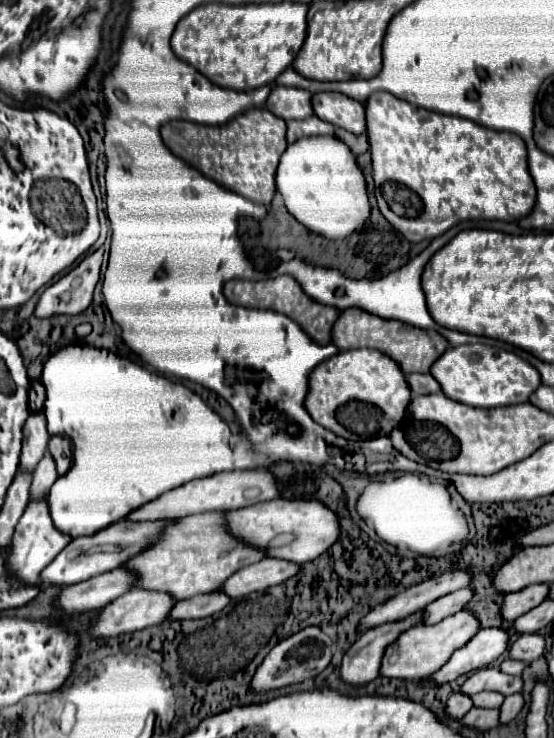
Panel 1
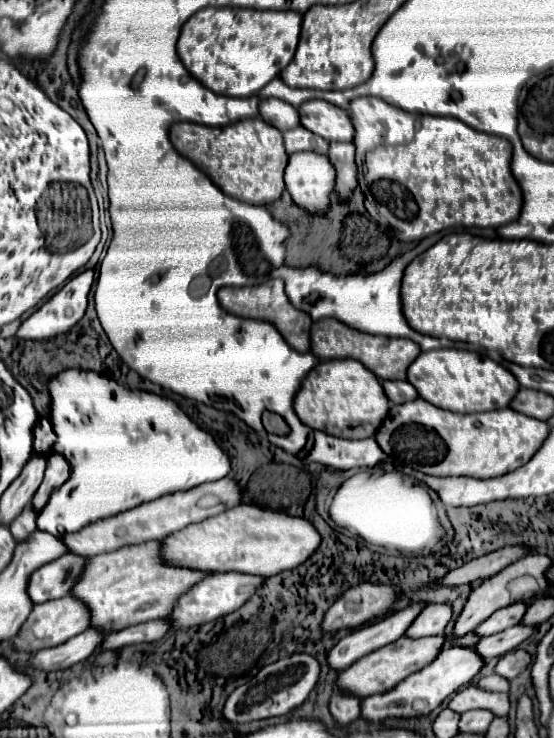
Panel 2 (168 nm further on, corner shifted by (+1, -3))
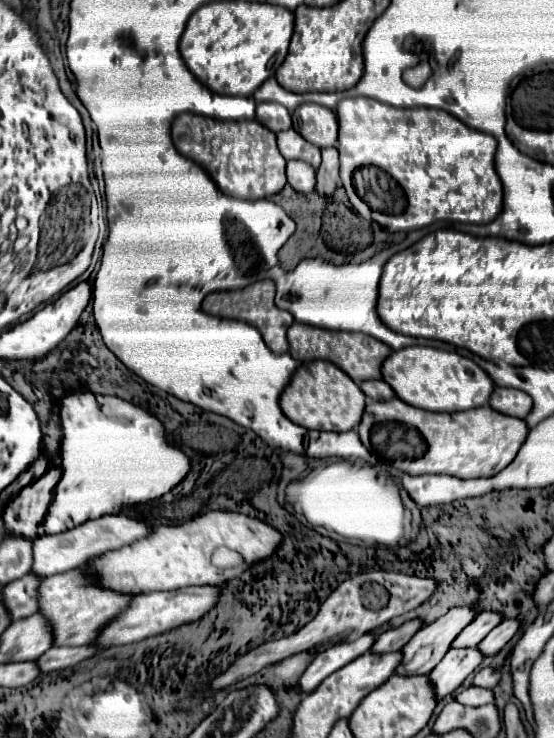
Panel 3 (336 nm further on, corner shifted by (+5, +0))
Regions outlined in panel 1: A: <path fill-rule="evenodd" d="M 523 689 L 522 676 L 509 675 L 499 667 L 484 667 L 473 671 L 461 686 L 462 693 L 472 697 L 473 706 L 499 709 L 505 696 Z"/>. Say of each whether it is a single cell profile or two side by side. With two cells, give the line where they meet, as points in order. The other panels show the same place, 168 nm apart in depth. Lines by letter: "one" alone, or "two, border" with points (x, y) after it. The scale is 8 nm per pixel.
A: two, border (471, 696), (480, 690), (497, 690), (504, 696)

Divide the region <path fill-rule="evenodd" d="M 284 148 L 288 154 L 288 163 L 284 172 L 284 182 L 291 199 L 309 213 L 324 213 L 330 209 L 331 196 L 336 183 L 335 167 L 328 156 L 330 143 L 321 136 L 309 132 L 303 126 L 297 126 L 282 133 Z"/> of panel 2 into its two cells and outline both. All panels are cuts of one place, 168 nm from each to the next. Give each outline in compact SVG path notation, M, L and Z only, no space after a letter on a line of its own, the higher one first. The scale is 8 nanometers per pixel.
M303 126L285 131L282 133L282 138L288 156L301 152L326 155L329 151L330 143L327 143L321 136L309 132Z
M301 152L288 156L284 182L293 202L306 212L330 209L336 171L327 155Z

